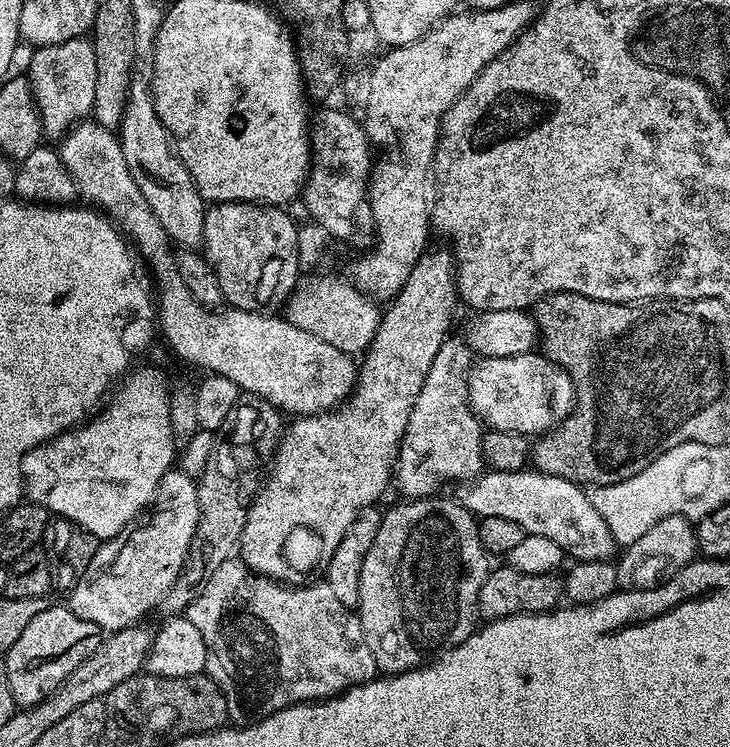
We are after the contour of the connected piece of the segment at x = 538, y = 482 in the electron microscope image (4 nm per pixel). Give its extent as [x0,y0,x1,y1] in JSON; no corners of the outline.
[462,470,617,561]

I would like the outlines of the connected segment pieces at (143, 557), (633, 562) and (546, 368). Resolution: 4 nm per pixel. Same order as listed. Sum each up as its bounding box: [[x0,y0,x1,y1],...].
[[66,470,200,634],[616,516,697,592],[468,351,576,438]]

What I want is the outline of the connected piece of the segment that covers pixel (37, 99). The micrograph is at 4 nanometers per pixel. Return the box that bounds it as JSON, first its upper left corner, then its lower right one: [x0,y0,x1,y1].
[26,39,98,138]

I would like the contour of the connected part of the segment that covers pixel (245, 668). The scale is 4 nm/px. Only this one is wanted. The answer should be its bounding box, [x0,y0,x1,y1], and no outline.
[186,558,378,728]

